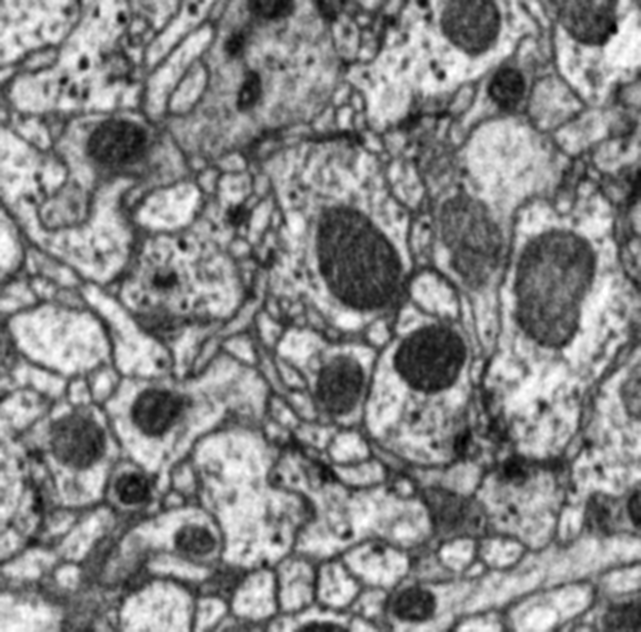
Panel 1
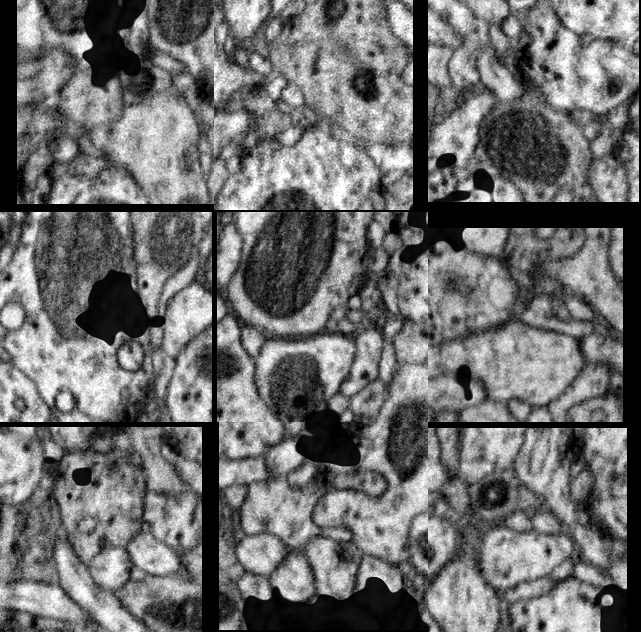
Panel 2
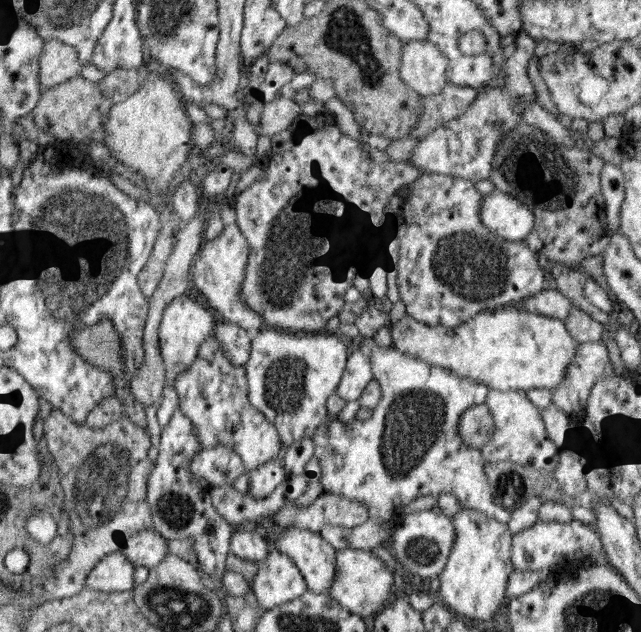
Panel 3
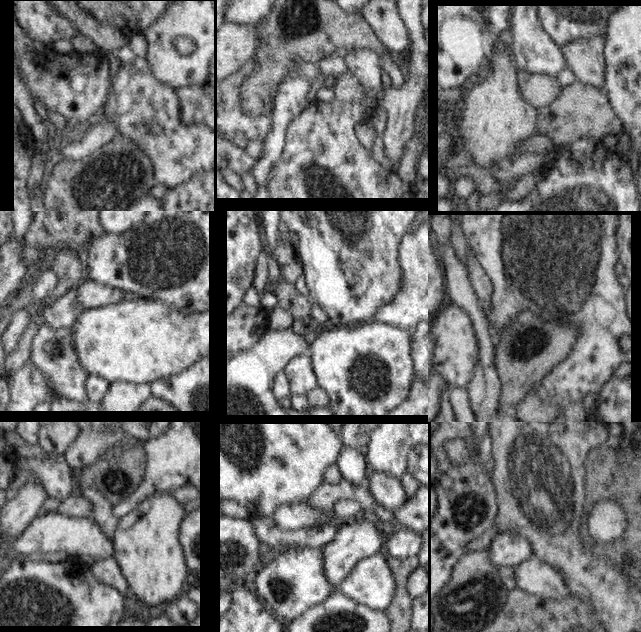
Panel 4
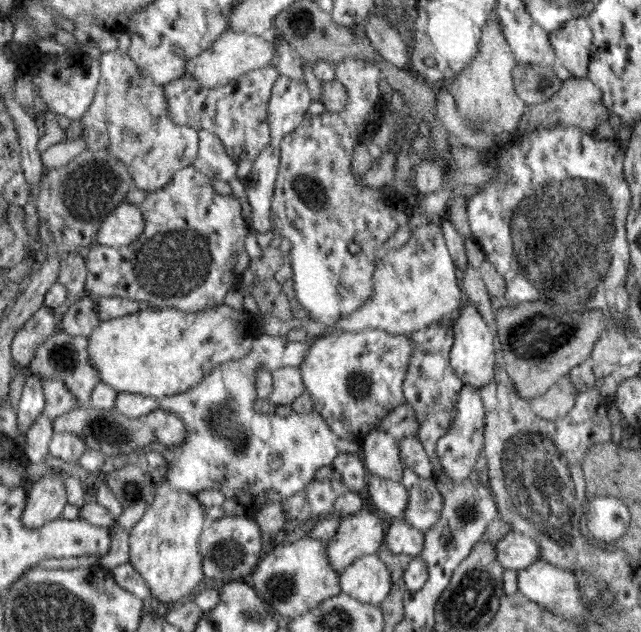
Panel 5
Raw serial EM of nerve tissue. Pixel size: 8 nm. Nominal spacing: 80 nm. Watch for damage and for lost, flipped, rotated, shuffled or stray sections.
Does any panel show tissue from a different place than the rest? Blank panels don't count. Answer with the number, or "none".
none

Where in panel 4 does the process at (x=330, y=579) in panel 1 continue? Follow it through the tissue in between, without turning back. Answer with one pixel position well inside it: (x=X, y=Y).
(x=371, y=584)

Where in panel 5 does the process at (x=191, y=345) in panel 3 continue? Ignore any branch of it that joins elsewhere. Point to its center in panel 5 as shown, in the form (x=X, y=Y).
(x=474, y=357)

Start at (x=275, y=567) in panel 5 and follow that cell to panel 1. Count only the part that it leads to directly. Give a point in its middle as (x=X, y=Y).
(x=254, y=599)

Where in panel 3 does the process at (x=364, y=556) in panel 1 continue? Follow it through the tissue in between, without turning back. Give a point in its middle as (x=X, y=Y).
(x=248, y=545)

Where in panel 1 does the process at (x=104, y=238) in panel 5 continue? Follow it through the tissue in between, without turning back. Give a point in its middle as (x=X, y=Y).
(x=170, y=209)

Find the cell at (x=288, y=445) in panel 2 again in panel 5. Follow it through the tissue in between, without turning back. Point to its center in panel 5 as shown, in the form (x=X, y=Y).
(x=389, y=498)

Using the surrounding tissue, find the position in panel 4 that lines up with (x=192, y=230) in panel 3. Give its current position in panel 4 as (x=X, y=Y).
(x=438, y=234)

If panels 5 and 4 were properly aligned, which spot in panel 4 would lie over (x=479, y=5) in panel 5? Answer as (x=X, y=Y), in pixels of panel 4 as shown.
(x=489, y=10)

